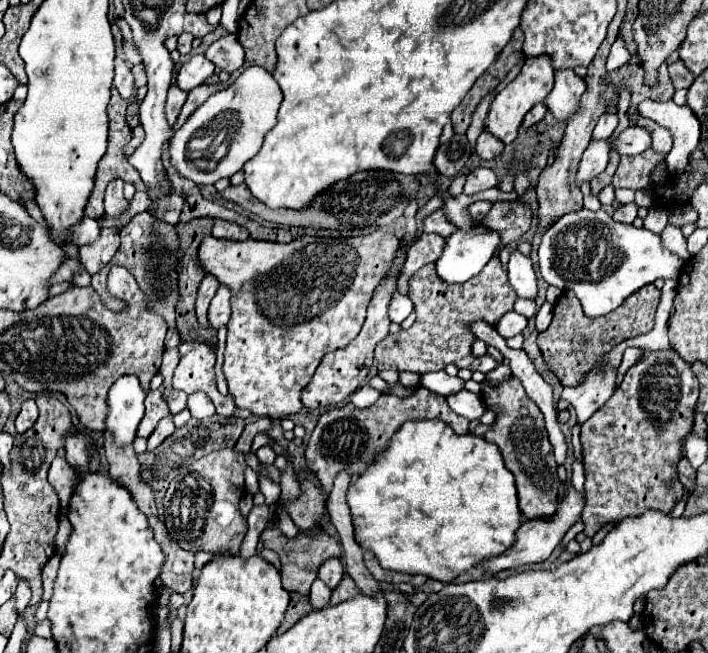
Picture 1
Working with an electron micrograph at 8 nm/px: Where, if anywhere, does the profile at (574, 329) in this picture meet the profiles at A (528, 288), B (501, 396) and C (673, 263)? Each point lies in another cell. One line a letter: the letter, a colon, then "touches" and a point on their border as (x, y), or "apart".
A: apart
B: apart
C: touches (607, 312)

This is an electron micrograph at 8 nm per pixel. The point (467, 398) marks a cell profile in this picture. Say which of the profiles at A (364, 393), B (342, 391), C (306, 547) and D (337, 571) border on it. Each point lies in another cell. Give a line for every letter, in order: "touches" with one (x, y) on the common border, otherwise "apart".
A: apart
B: apart
C: apart
D: apart

